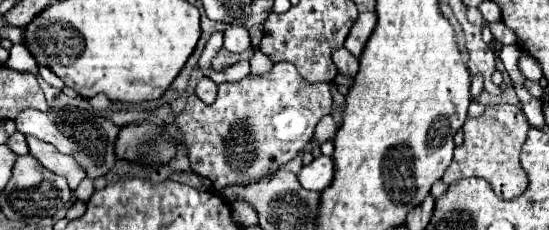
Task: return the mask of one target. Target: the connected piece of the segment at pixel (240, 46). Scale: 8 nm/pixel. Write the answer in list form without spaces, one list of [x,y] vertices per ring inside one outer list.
[[[228,27],[228,31],[224,33],[224,47],[230,53],[244,53],[244,51],[252,49],[248,31],[244,27]]]

